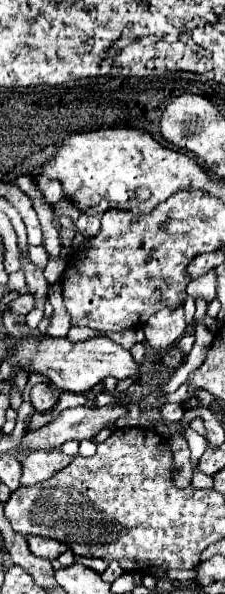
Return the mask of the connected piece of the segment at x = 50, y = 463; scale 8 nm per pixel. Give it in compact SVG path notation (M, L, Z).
M61 448L57 450L35 450L23 460L23 476L21 484L31 486L37 482L45 482L53 478L61 468L65 468L73 458L63 454Z

